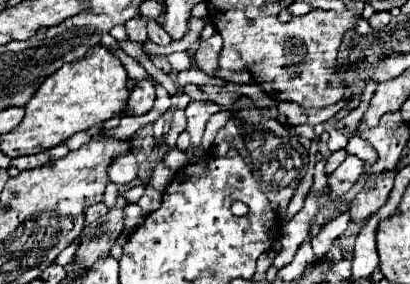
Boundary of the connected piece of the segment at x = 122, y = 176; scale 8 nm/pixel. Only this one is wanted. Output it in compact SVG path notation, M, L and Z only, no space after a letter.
M123 154L123 158L115 158L113 164L109 164L109 180L115 184L127 184L139 174L139 164L135 160L135 154Z

